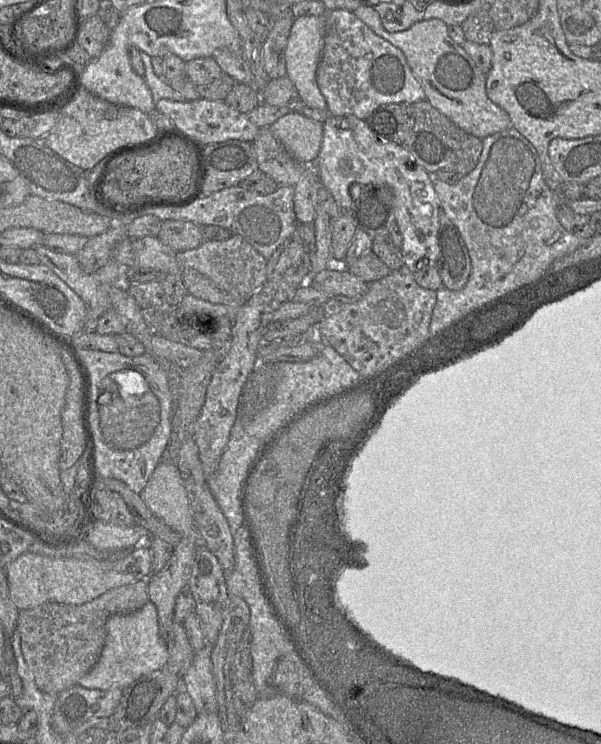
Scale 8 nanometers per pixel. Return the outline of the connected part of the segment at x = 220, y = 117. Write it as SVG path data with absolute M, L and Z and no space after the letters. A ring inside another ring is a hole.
M200 98L196 101L172 101L161 99L155 103L155 109L168 116L176 128L193 137L204 146L232 139L252 142L260 129L250 121L247 114L239 112L221 100Z

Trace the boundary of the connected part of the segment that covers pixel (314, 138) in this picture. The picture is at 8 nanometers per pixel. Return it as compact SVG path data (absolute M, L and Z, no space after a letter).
M291 111L273 123L270 130L299 163L316 162L323 139L323 123Z

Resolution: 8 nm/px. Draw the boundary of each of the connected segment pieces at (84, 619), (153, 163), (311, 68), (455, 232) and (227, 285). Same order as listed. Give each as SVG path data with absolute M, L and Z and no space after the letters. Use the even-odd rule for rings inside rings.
M141 580L112 589L81 605L48 602L32 609L20 610L17 630L20 634L24 658L34 675L37 687L43 692L59 695L78 685L79 680L96 665L101 656L105 645L107 620L113 615L134 612L148 601L150 601L148 583L147 580Z
M173 136L152 147L121 155L109 165L102 187L106 199L126 205L147 198L183 199L198 189L199 159L195 145Z
M300 16L294 19L285 48L286 76L293 82L298 99L312 108L327 109L316 81L316 71L324 42L325 16Z
M439 207L436 266L442 285L450 290L463 288L471 271L467 247L457 227Z
M232 234L226 240L203 240L196 248L176 253L180 268L192 268L227 292L239 292L249 299L267 281L267 260L241 235Z

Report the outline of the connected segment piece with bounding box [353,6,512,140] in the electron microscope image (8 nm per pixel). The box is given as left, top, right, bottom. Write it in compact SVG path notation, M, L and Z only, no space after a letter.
M360 6L353 13L376 35L399 48L414 76L421 84L426 100L456 126L481 140L512 127L507 112L493 103L486 93L486 75L447 32L447 24L440 19L414 23L407 30L387 31L378 12L371 6Z

